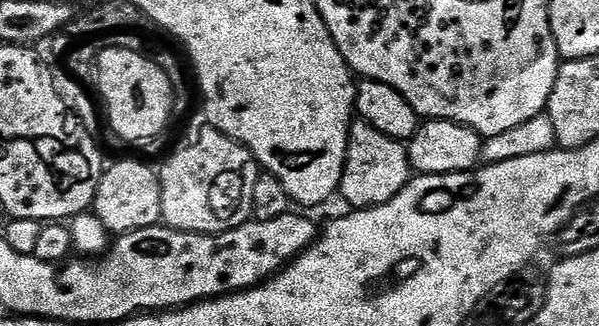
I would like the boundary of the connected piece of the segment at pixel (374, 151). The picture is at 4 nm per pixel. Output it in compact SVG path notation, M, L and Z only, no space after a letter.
M360 119L354 120L353 126L349 129L349 142L339 197L342 197L353 209L379 207L395 199L395 195L403 191L403 187L410 179L408 148L402 142L383 135L383 131L377 131L375 127L371 127L371 123Z

